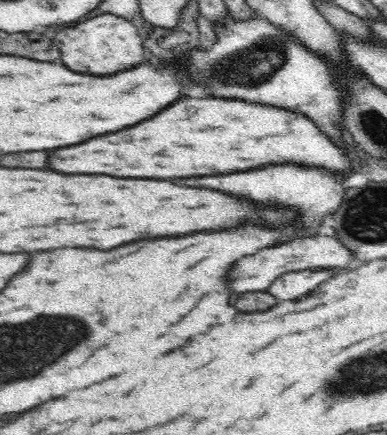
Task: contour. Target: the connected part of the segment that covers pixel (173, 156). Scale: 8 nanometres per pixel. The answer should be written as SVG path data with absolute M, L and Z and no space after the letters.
M182 99L172 102L158 115L136 123L134 127L100 134L77 144L78 147L50 153L50 165L62 173L110 173L110 177L214 177L214 173L240 173L242 169L260 169L276 163L302 163L326 167L330 171L350 169L352 161L328 141L312 121L278 111L254 107L247 101L216 101L216 99Z

